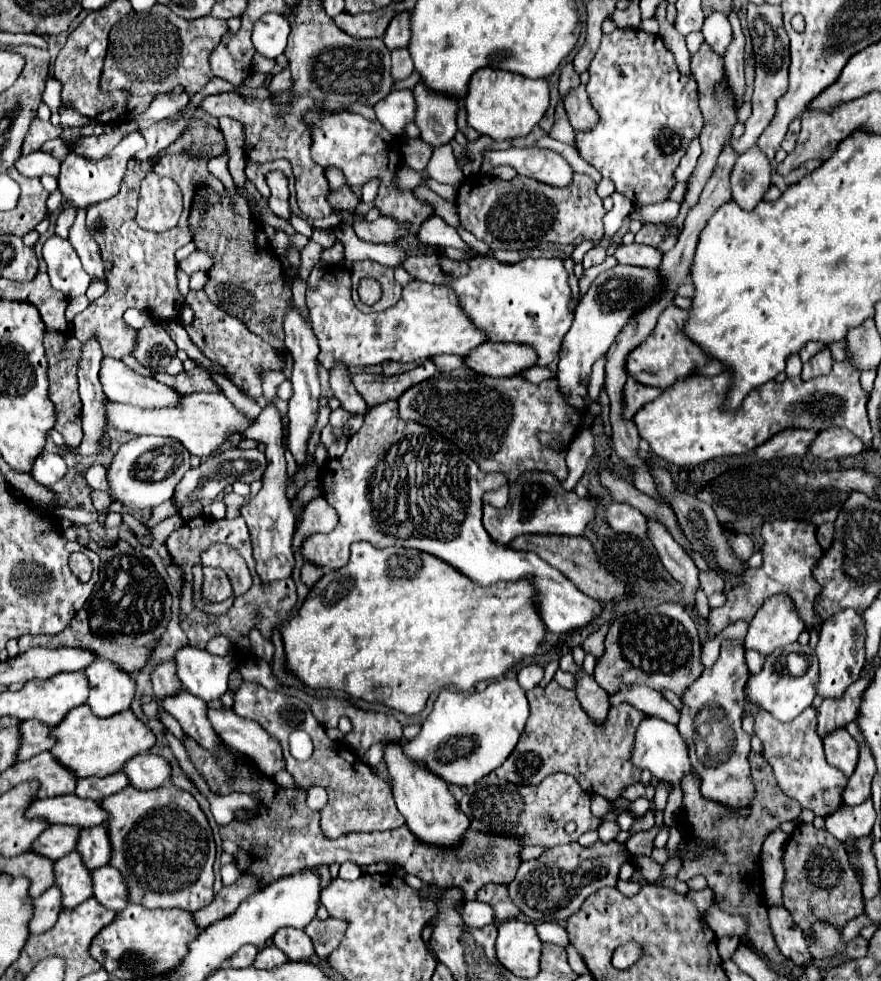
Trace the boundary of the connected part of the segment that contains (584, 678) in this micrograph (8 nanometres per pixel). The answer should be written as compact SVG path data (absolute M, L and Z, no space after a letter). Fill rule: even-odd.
M571 651L565 653L559 663L561 663L563 671L571 673L577 679L575 693L583 709L589 713L589 717L593 717L593 721L601 723L611 707L609 695L605 693L605 689L602 689L589 673L585 673L585 669L581 665L575 663Z

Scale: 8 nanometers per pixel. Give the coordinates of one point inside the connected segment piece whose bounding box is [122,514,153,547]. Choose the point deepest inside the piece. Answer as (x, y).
(143, 534)

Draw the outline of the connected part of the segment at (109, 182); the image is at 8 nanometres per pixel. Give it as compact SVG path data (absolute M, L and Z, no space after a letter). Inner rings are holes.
M129 133L109 155L105 155L99 161L87 159L83 155L67 155L61 163L61 173L59 173L59 189L63 193L65 199L73 201L77 207L87 209L89 205L97 203L97 201L105 201L105 197L113 197L113 193L117 193L119 185L121 185L121 177L127 171L127 161L145 147L145 139L141 133Z

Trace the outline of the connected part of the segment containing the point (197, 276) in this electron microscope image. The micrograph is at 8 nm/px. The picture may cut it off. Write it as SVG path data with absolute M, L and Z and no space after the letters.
M197 271L197 273L191 273L189 287L190 290L197 291L202 290L209 281L209 275L207 271Z

